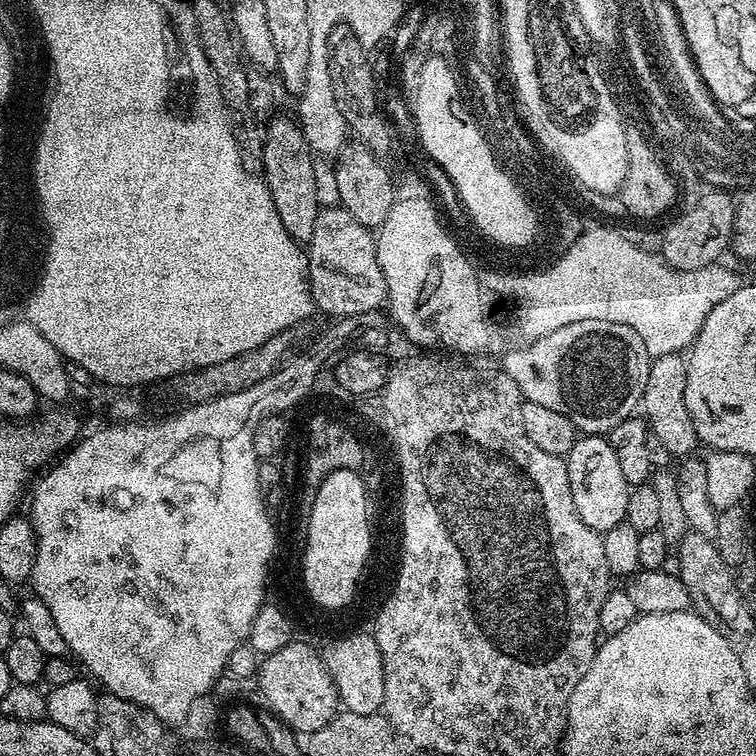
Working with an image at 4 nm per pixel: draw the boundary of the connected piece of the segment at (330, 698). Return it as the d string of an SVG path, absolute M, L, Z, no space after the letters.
M293 642L263 657L258 668L263 703L272 707L296 732L311 734L329 724L341 707L334 682L324 665L323 655L308 644Z

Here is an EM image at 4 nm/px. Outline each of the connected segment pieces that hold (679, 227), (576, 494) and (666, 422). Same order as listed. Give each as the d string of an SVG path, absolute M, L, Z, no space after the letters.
M714 194L714 196L708 196L702 198L696 206L696 210L692 212L686 212L686 216L682 215L682 218L678 218L680 222L674 222L669 219L666 224L666 228L663 229L662 244L659 255L662 257L665 264L669 268L675 268L678 272L689 272L690 270L698 270L699 268L705 268L711 264L717 263L721 259L720 255L725 251L729 251L732 242L732 227L734 226L734 216L732 212L735 210L735 206L732 202L731 196L723 194Z
M600 434L581 435L576 445L568 451L566 463L570 478L570 494L574 498L578 518L582 518L586 526L601 534L625 523L630 486L622 474L618 454L614 454L612 443Z
M681 353L666 354L652 360L650 374L646 378L646 390L642 401L642 416L650 432L666 446L672 458L691 457L698 448L694 422L690 410L686 410L686 370L688 361Z

